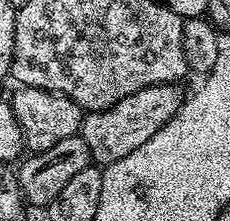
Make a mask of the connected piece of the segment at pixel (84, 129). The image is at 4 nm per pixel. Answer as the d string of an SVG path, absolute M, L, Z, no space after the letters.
M172 83L151 85L142 91L134 91L134 95L126 95L126 99L114 103L109 109L85 112L78 135L86 143L93 162L100 167L109 165L149 141L180 110L182 96L176 88Z

